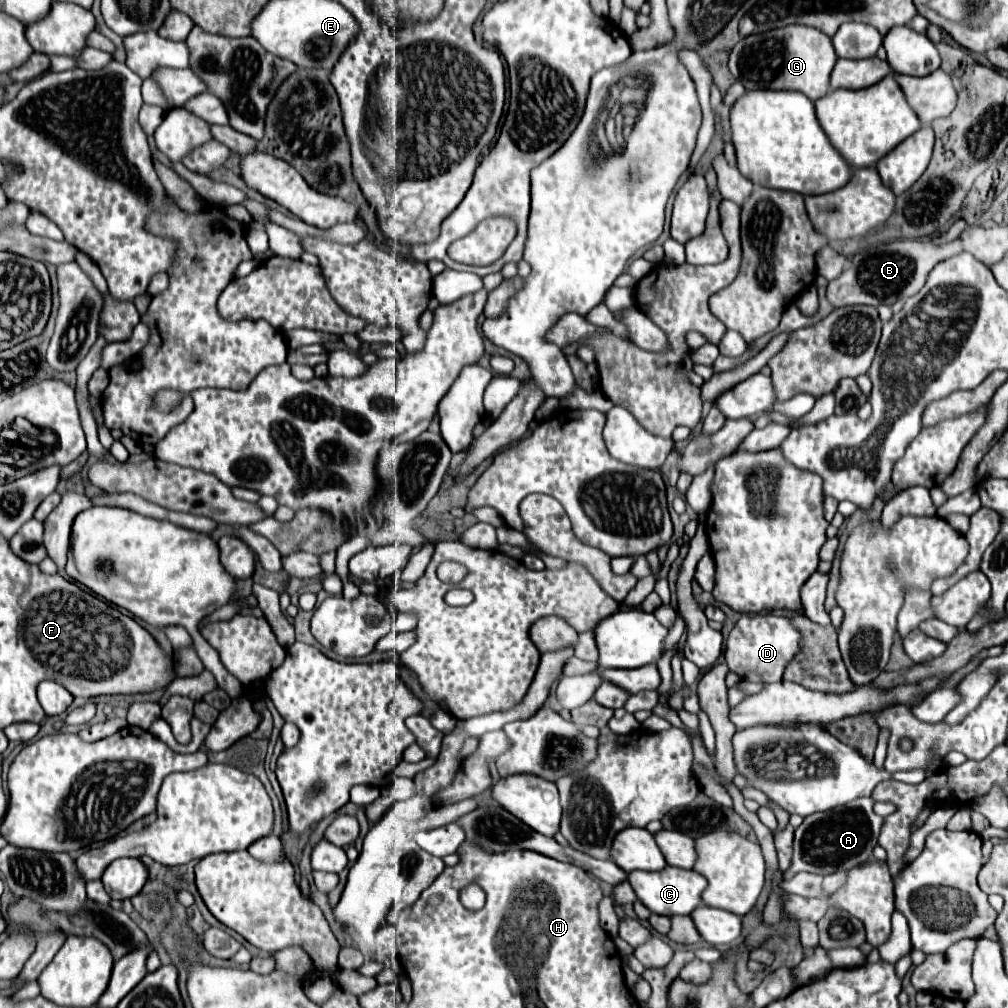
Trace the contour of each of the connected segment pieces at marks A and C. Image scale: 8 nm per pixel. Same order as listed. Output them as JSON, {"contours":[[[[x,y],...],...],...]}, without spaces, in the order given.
{"contours":[[[[854,799],[848,805],[838,805],[830,811],[820,811],[802,821],[794,835],[794,855],[792,865],[784,873],[784,879],[792,879],[800,871],[808,871],[814,875],[830,875],[840,871],[848,871],[850,867],[862,865],[872,849],[878,843],[878,835],[884,819],[874,813],[874,799]]],[[[664,867],[662,871],[632,871],[628,883],[636,891],[638,899],[656,915],[690,915],[696,907],[702,905],[702,891],[708,887],[708,881],[696,873],[678,867]]]]}

